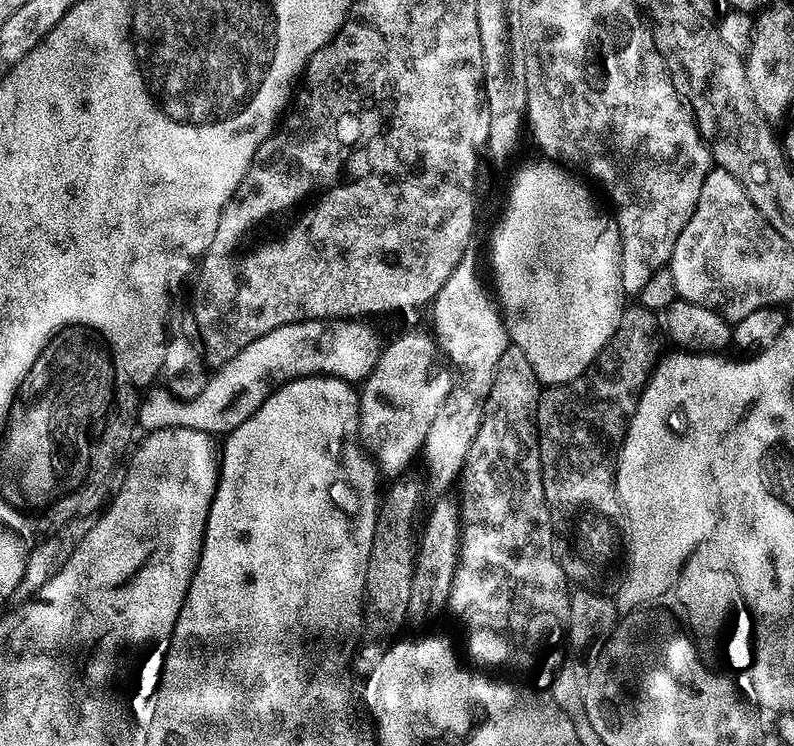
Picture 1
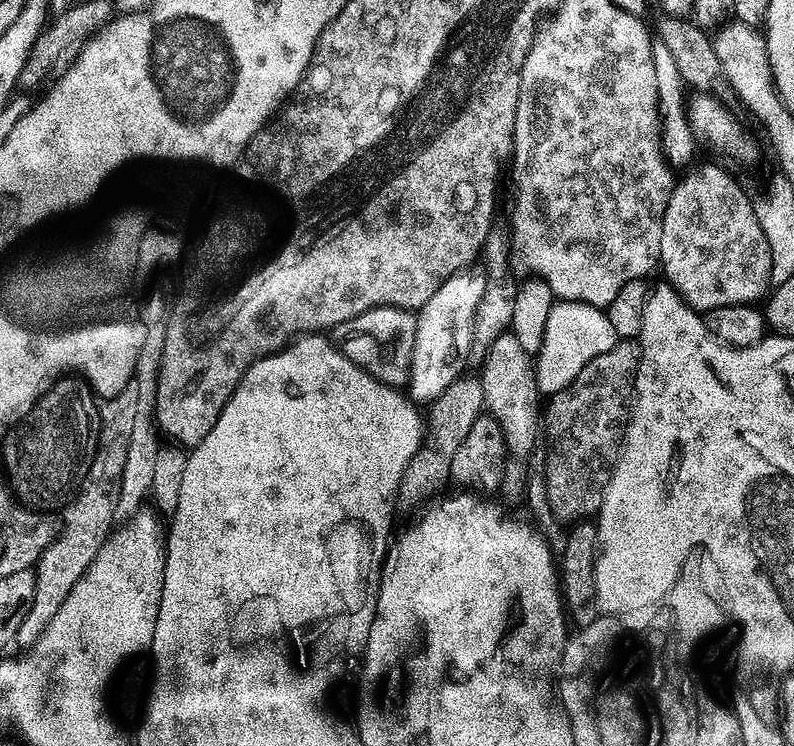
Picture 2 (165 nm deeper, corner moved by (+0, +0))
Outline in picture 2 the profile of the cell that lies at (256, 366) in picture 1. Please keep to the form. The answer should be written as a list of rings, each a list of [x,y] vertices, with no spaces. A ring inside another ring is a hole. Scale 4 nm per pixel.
[[[375,308],[358,318],[342,322],[331,333],[330,339],[336,349],[354,366],[366,370],[378,382],[392,388],[403,389],[408,383],[408,372],[412,369],[412,351],[416,333],[415,315],[407,308]]]

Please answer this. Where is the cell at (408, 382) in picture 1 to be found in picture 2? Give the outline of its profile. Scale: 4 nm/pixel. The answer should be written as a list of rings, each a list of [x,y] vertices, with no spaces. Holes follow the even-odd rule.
[[[476,270],[457,272],[415,313],[416,333],[412,351],[412,369],[408,372],[407,391],[416,402],[436,400],[456,380],[461,379],[464,356],[474,349],[472,334],[478,302],[482,300],[485,279]]]

